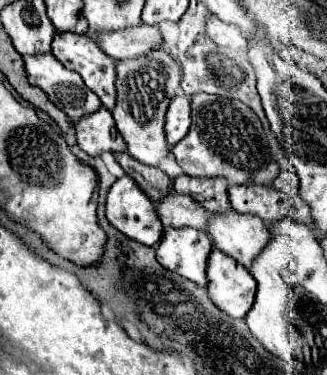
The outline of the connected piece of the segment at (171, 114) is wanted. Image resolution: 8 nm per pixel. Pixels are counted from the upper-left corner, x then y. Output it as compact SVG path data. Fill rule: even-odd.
M177 95L169 103L167 115L165 115L165 139L167 145L173 147L187 135L191 125L191 107L189 107L189 97L187 95Z

